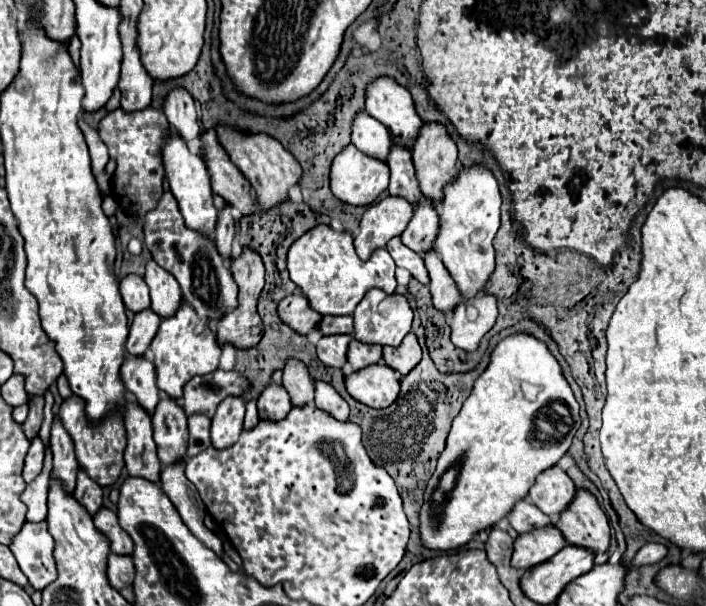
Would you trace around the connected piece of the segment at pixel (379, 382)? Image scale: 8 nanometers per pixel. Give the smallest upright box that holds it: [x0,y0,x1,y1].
[345,362,399,408]

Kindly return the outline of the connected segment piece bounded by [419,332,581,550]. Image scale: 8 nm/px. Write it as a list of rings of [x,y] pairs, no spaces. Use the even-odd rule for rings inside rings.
[[[517,332],[517,334],[503,338],[497,344],[497,348],[491,352],[489,366],[475,380],[473,390],[469,398],[465,400],[459,416],[453,420],[453,426],[447,438],[447,448],[441,452],[437,468],[427,484],[425,504],[419,514],[423,544],[433,550],[453,550],[453,548],[467,544],[475,532],[497,524],[513,508],[517,500],[527,496],[537,474],[559,462],[559,458],[569,450],[573,434],[579,430],[579,426],[581,426],[579,404],[575,400],[575,394],[569,382],[563,376],[561,364],[551,354],[547,344],[527,332]],[[523,382],[539,386],[537,400],[527,400],[521,388]],[[451,466],[459,466],[459,476],[457,476],[455,488],[439,504],[439,518],[435,518],[433,516],[433,492],[441,480],[441,474]]]

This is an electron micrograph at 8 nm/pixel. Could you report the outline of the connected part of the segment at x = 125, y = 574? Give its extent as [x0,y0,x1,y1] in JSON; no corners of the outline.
[107,552,135,590]

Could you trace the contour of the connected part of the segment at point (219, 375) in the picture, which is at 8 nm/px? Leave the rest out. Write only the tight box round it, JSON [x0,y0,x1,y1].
[181,370,249,416]

